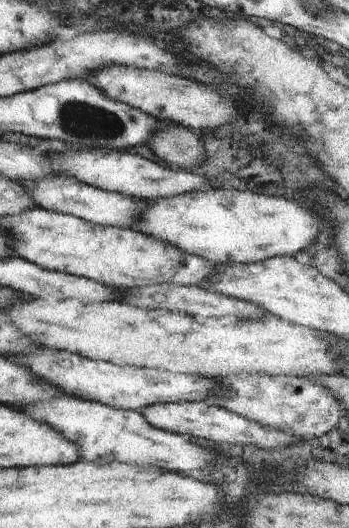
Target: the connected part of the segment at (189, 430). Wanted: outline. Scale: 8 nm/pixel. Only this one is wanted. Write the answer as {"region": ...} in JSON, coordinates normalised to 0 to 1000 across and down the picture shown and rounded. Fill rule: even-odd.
{"region":[[[585,759],[447,763],[404,777],[407,788],[447,811],[479,814],[481,818],[533,824],[556,830],[590,830],[613,837],[648,837],[648,841],[722,841],[745,848],[805,848],[842,841],[842,828],[825,820],[777,813],[771,807],[734,797],[711,795],[685,784],[670,784],[656,777],[628,769],[596,769]]]}

